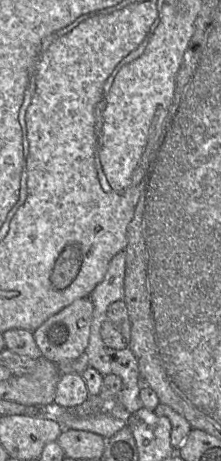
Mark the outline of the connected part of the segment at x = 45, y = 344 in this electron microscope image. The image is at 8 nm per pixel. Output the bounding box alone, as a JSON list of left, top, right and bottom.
[33,297,93,363]

